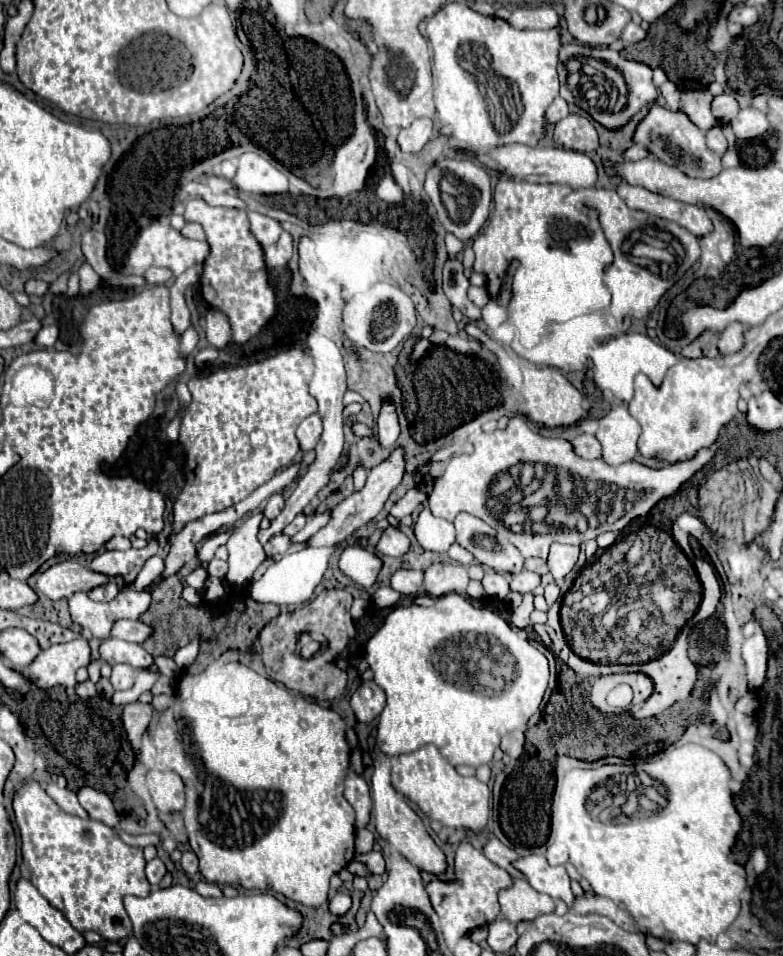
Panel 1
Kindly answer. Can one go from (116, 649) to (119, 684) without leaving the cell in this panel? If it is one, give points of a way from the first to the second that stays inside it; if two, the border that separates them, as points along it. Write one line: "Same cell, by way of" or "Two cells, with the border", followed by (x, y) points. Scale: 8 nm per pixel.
Two cells, with the border (112, 666), (114, 666), (114, 664), (124, 663), (129, 664), (130, 666), (132, 666), (132, 668), (135, 668), (137, 671)

